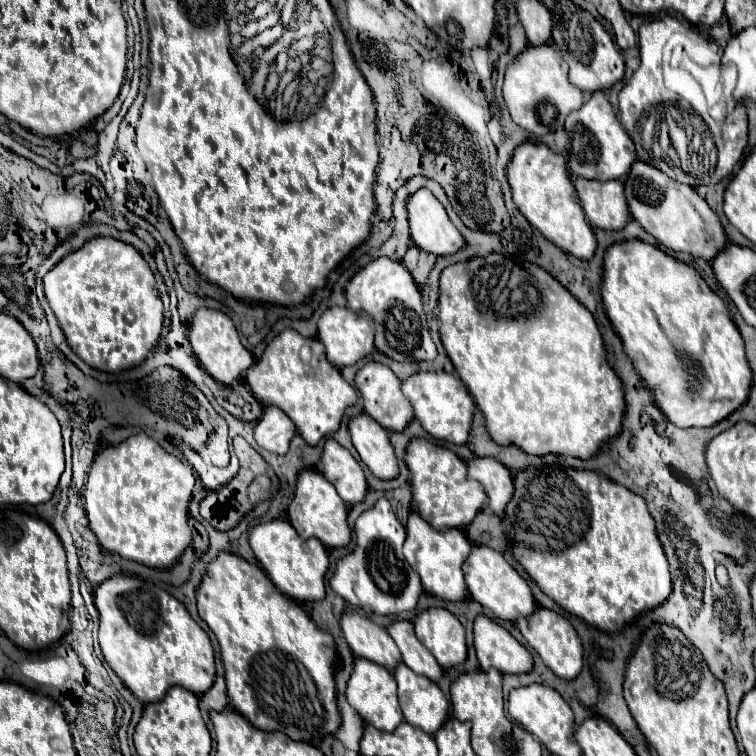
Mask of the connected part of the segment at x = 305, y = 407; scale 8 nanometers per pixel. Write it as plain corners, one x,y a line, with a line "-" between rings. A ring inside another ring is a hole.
296,330
280,332
264,350
262,358
248,368
246,380
254,396
264,406
278,406
296,424
298,434
316,446
324,436
334,434
340,428
342,416
348,406
354,406
356,390
342,378
340,370
332,366
324,356
324,344
318,338
304,338
-
302,348
310,348
310,356
302,358

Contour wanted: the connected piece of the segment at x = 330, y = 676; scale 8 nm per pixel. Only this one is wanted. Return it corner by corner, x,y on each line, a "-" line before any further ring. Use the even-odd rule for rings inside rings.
222,552
208,564
196,600
200,618
218,638
228,696
252,726
284,732
308,744
316,744
324,734
336,734
340,728
334,682
338,654
328,632
320,630
292,598
280,594
256,564
236,554

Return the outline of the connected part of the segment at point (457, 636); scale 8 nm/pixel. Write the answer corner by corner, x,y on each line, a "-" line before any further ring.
428,608
414,620
416,638
432,652
442,668
458,666
466,660
464,628
456,616
444,608

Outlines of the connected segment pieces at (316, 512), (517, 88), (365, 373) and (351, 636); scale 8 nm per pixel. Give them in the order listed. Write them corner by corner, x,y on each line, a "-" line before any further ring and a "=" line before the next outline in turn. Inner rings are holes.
316,470
300,472
298,482
296,482
294,500
288,508
288,516
290,516
290,524
296,528
296,532
302,538
318,538
328,548
344,548
352,540
350,528
348,528
348,522
346,522
348,506
338,496
336,488
=
544,44
542,48
532,48
528,46
516,60
506,68
506,80
504,80
504,100
508,104
512,120
526,128
532,134
546,134
548,128
542,124
538,106
548,102
556,106
556,118
554,118
554,128
560,128
564,124
564,118
568,112
578,110
584,104
584,94
570,84
568,80
568,64
564,62
562,54
558,52
556,46
=
368,362
356,374
356,388
364,400
364,412
390,432
404,430
414,418
412,404
400,390
396,374
378,362
=
346,612
340,620
340,626
352,652
358,658
376,662
390,672
402,662
400,650
390,634
384,628
376,626
370,618
360,616
358,612

